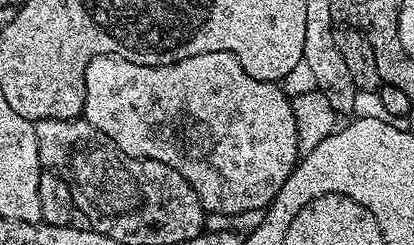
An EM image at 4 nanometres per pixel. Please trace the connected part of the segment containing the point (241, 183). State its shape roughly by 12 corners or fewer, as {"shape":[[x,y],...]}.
{"shape":[[230,51],[97,55],[83,117],[205,212],[265,211],[290,96]]}

